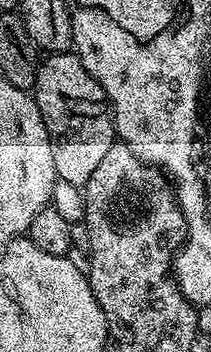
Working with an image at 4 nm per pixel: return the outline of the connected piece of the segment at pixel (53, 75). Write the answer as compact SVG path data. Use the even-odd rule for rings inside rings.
M51 53L40 62L33 98L51 138L56 176L84 188L117 136L107 94L87 72L82 58L71 54Z

